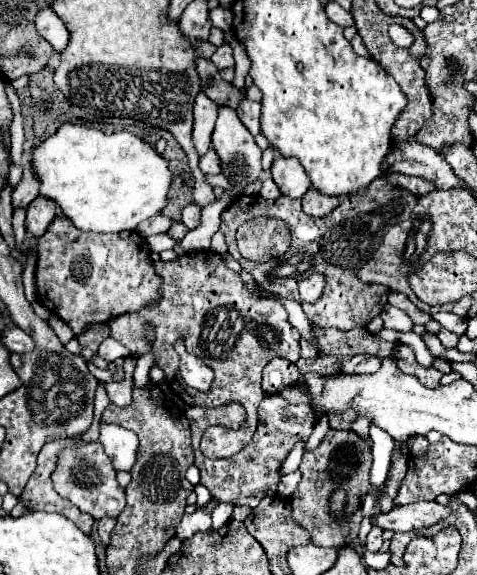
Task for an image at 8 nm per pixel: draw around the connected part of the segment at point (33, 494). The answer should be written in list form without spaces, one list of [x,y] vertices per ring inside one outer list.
[[[61,440],[59,442],[47,442],[41,452],[39,452],[39,462],[37,468],[33,472],[33,476],[29,478],[21,502],[29,508],[29,510],[43,510],[43,512],[59,512],[63,516],[67,516],[71,522],[77,524],[77,528],[81,528],[85,534],[91,532],[91,526],[95,524],[95,520],[89,514],[83,514],[77,506],[73,506],[69,500],[61,498],[55,490],[53,490],[53,482],[51,482],[51,472],[55,470],[55,462],[57,462],[57,452],[63,448]]]

